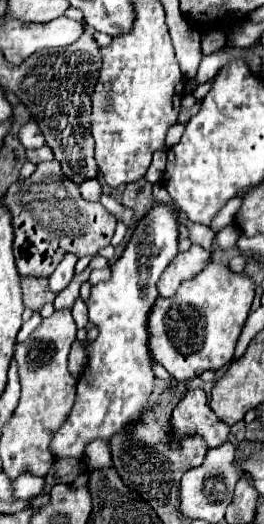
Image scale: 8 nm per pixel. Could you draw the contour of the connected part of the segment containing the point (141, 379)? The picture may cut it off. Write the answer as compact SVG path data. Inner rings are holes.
M155 201L151 211L137 221L123 255L111 265L111 279L91 287L87 309L89 321L93 321L99 329L99 335L87 345L89 361L77 385L75 405L65 425L53 435L51 451L57 459L81 459L87 443L95 439L111 441L115 433L123 431L129 421L139 419L145 411L155 379L147 347L147 315L159 297L155 283L171 259L179 253L177 237L177 209Z

